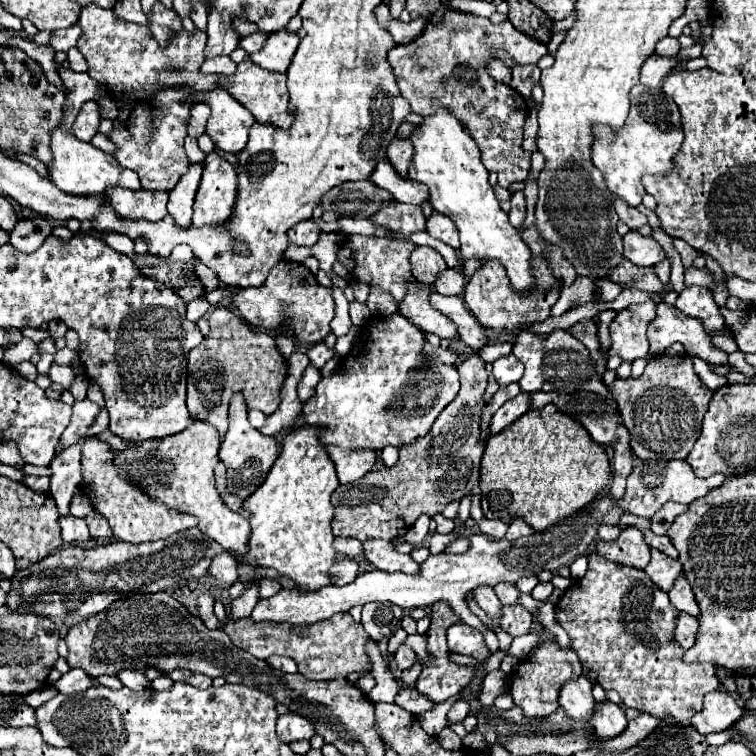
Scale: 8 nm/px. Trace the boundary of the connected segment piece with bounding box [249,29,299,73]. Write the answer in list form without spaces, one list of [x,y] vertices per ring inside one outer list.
[[[281,29],[281,31],[275,31],[267,39],[267,43],[263,45],[263,49],[259,53],[253,53],[249,57],[253,59],[253,63],[257,63],[259,67],[263,67],[267,71],[285,73],[297,51],[297,45],[299,45],[297,33],[289,33],[289,31]]]

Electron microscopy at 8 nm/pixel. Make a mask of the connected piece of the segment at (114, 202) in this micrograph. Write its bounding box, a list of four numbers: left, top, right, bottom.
[105,187,167,221]

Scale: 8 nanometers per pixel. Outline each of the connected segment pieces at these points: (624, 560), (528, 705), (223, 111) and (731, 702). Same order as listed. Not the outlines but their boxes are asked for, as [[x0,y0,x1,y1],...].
[[595,527,649,569],[509,641,583,719],[197,85,255,151],[691,689,743,735]]

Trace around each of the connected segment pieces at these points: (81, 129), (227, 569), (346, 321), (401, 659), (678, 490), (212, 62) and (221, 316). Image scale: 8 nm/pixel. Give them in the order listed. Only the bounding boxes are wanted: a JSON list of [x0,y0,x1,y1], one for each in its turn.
[[73,101,101,141],[211,553,239,585],[331,289,351,337],[395,645,417,671],[619,461,727,517],[201,55,237,75],[187,311,287,435]]

